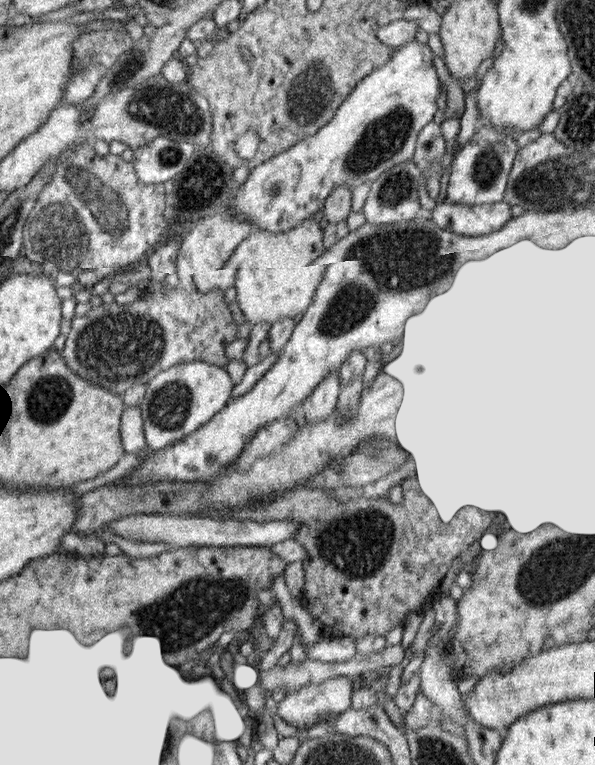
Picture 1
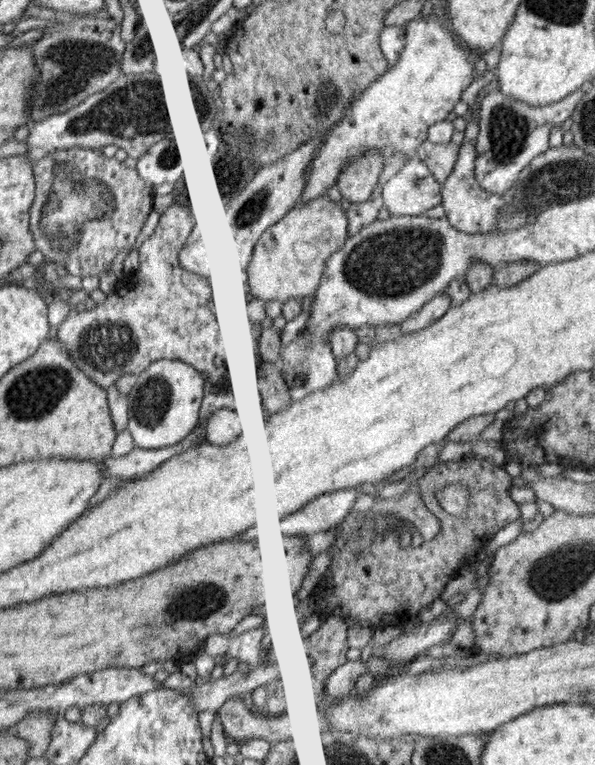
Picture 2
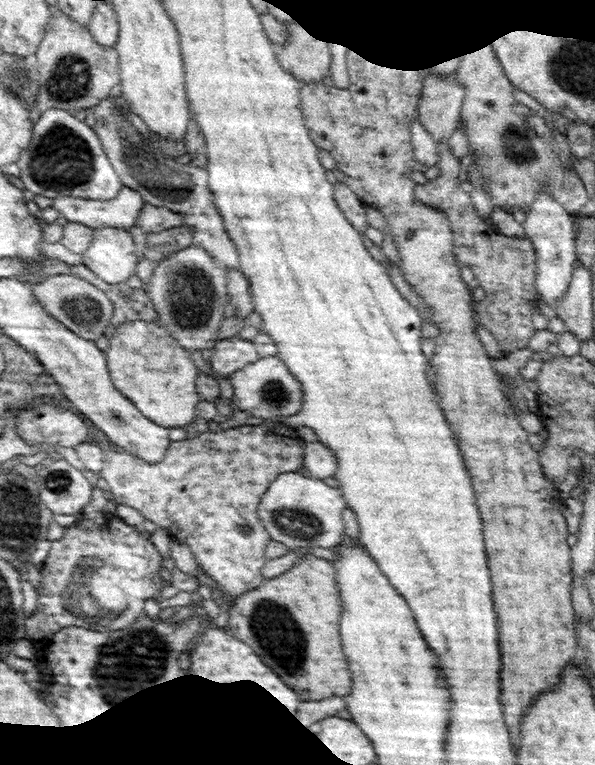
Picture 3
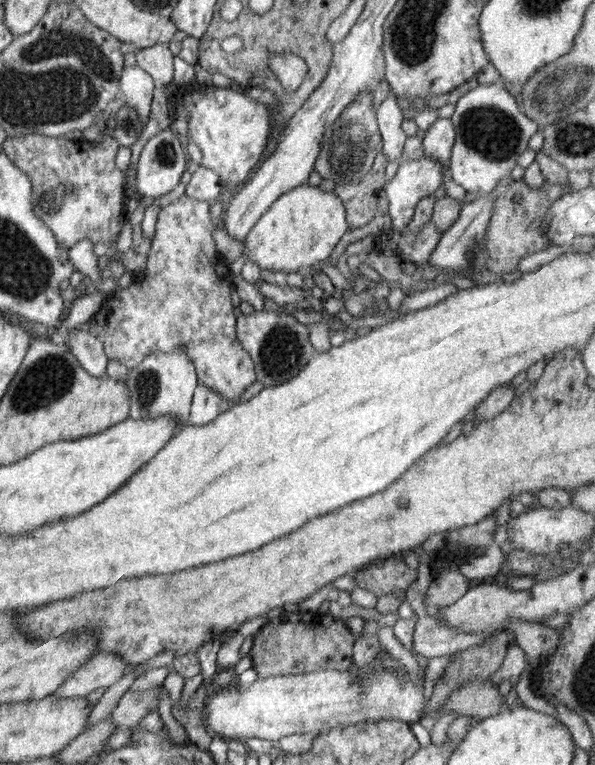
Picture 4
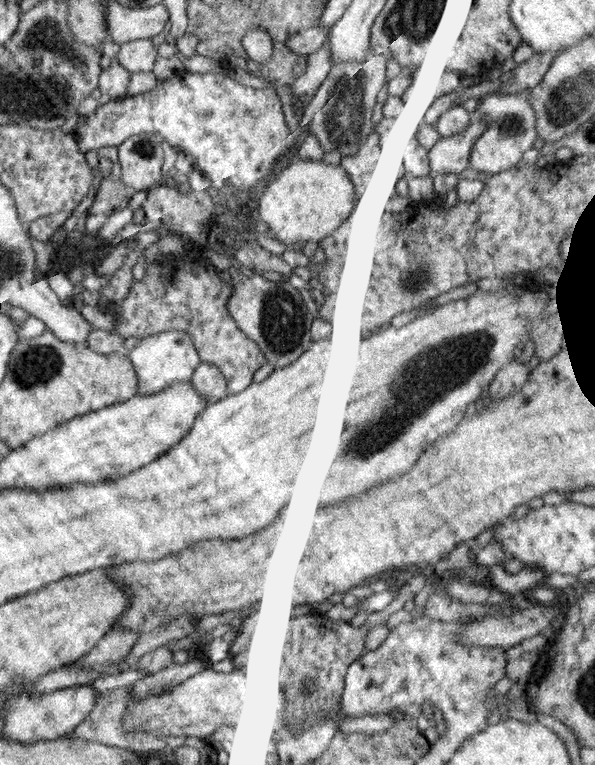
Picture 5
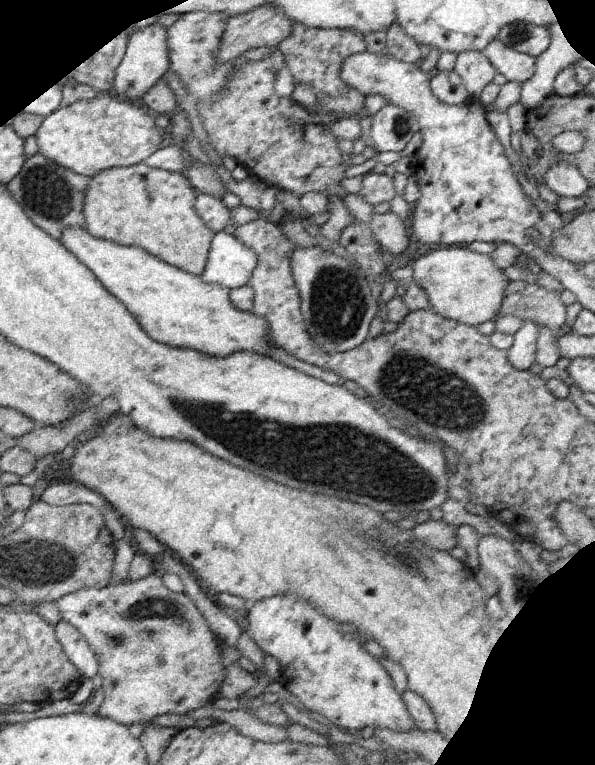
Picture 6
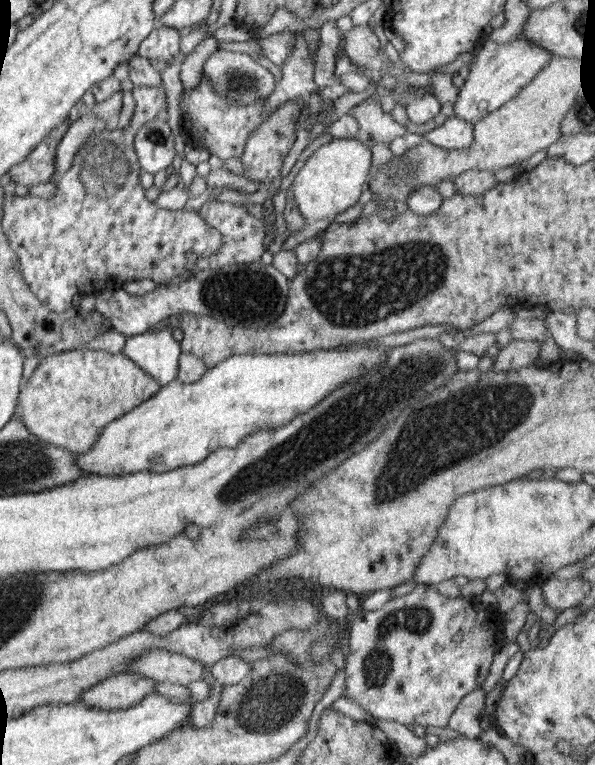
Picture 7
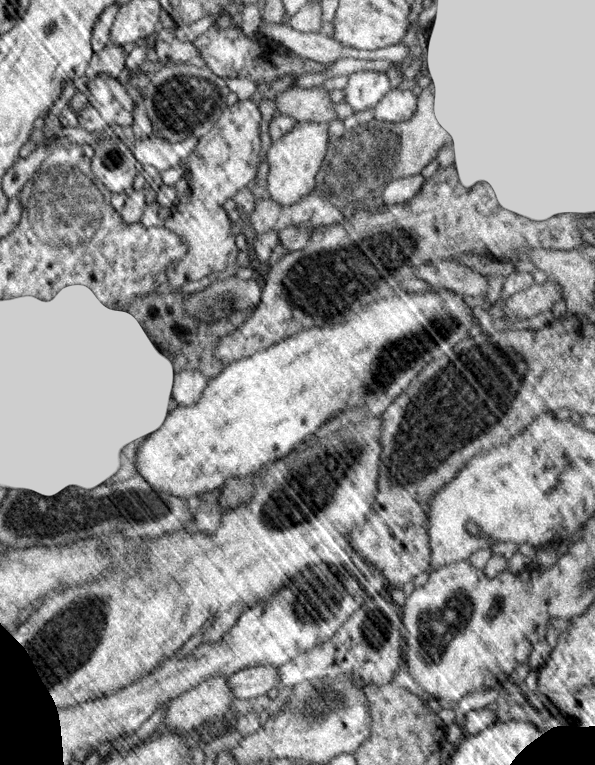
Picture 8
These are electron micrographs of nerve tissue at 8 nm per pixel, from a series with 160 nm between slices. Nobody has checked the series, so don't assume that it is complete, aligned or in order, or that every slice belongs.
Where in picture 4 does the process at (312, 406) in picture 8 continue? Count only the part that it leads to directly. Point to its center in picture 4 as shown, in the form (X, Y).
(63, 479)

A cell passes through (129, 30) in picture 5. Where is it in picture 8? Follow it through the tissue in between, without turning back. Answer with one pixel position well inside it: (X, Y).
(135, 21)

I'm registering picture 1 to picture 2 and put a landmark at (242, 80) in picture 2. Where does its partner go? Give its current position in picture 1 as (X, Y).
(222, 84)

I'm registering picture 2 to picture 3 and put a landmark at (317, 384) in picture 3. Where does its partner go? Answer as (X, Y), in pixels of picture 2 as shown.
(307, 400)

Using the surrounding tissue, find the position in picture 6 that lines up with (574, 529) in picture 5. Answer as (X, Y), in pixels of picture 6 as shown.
(340, 676)

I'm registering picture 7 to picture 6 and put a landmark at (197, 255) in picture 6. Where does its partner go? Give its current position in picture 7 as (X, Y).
(135, 383)

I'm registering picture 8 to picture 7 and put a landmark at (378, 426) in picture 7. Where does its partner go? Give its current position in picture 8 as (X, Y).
(384, 412)

